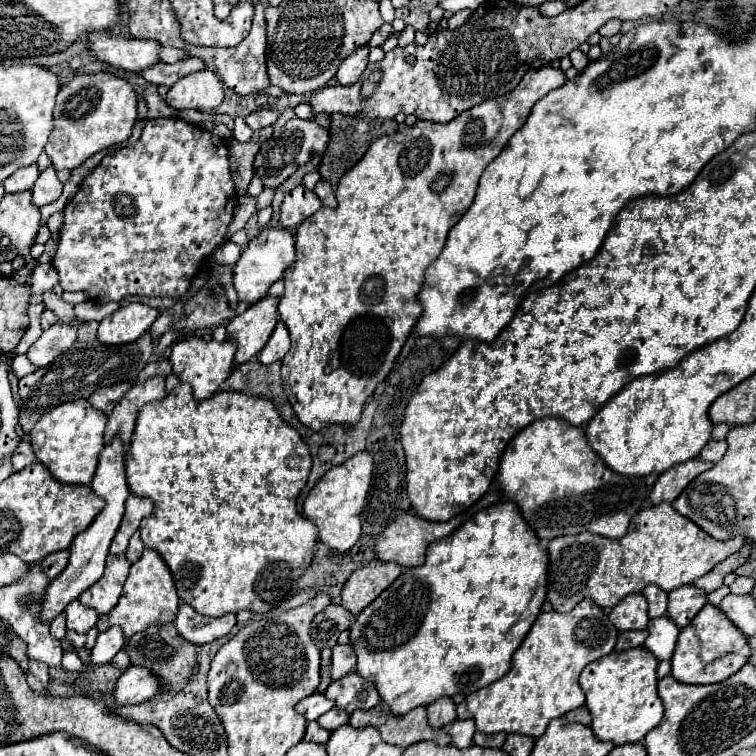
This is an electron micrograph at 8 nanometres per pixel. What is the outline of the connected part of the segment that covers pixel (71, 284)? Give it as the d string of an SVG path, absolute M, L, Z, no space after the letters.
M155 118L149 120L143 126L143 134L137 140L135 146L125 146L109 156L105 156L101 160L101 164L79 184L77 194L73 196L73 200L65 206L63 214L65 214L65 224L61 228L61 240L59 240L59 248L55 252L53 258L53 266L59 272L61 278L61 286L65 292L87 292L91 296L91 300L99 300L99 302L119 302L131 294L137 296L169 296L169 298L179 298L187 292L199 264L209 258L213 254L215 248L219 248L227 226L233 218L235 212L235 186L233 186L233 178L231 178L231 170L229 170L229 154L227 154L227 146L225 140L211 134L209 130L197 128L189 122L183 122L181 118Z

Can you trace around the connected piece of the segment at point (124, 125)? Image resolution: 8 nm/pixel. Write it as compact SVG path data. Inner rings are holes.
M109 72L75 76L69 84L61 86L57 94L57 104L53 110L53 130L49 134L45 152L57 170L73 170L81 166L89 156L113 144L125 142L131 136L135 118L137 94L127 80Z

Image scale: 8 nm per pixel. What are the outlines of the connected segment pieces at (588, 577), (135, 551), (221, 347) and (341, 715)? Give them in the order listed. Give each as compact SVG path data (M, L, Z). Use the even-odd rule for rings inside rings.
M661 502L639 510L633 516L629 532L619 540L591 532L551 540L547 600L557 612L571 612L583 598L595 600L601 608L613 608L627 594L643 592L647 584L657 584L661 590L671 592L673 588L705 576L721 560L741 550L743 542L745 538L741 536L719 542L689 518L677 514L669 502Z
M135 532L133 536L131 536L131 542L129 542L129 548L127 548L127 558L129 558L129 562L133 564L133 562L137 562L139 558L141 558L141 552L143 552L143 542L141 542L141 538L139 538L139 532Z
M187 336L173 344L171 362L173 362L173 374L177 374L181 382L191 384L195 400L205 400L211 398L219 390L219 386L227 380L227 376L233 372L235 342L233 340L217 342L217 340L205 340L201 336Z
M331 708L327 714L323 714L319 720L317 720L321 726L325 726L327 730L335 730L343 724L349 724L349 714L341 708Z

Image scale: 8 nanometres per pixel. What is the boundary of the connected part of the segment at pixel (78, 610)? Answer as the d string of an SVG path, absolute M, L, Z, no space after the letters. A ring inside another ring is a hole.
M73 600L67 608L65 608L65 618L67 618L67 628L79 632L79 634L87 634L91 628L95 628L97 620L99 620L99 614L89 608L89 606L83 606L79 600Z

